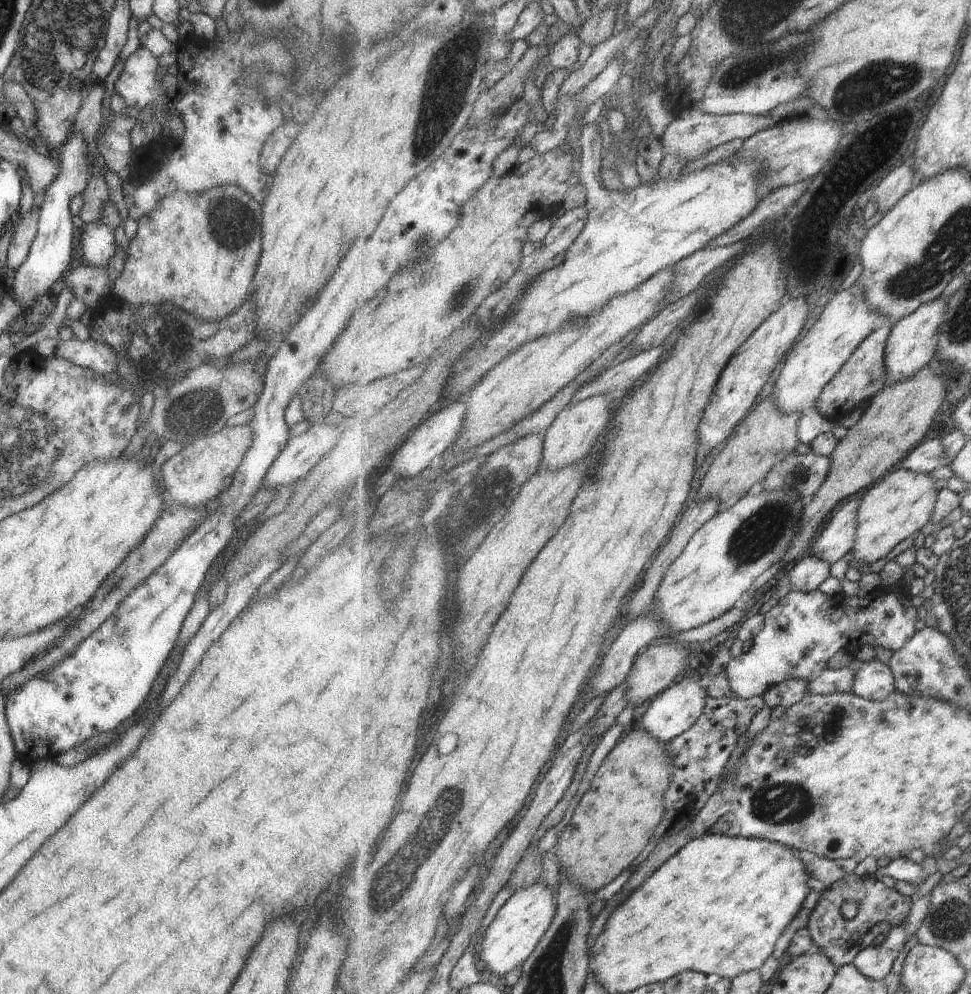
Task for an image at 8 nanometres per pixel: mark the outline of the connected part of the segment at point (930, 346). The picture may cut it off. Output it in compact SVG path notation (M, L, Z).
M945 299L931 301L895 324L886 346L886 377L893 382L889 382L886 386L909 380L922 368L935 361L940 328L946 315L946 308Z

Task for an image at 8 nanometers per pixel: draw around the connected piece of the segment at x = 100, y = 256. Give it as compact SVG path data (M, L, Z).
M99 219L92 224L82 224L81 258L85 264L106 268L116 248L113 231Z

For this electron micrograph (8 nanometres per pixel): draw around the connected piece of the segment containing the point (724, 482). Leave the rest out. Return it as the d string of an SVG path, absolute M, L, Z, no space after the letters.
M772 394L767 396L738 424L735 432L726 440L726 445L710 464L696 498L706 501L710 497L716 497L720 502L731 505L761 487L769 471L778 462L794 454L795 448L799 446L798 422L802 416L803 413L783 413L776 406Z

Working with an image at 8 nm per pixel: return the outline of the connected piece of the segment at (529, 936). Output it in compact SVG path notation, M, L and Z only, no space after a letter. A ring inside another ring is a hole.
M542 879L534 885L514 892L487 927L477 957L482 968L499 976L511 972L517 966L522 968L547 934L557 914L556 892Z

